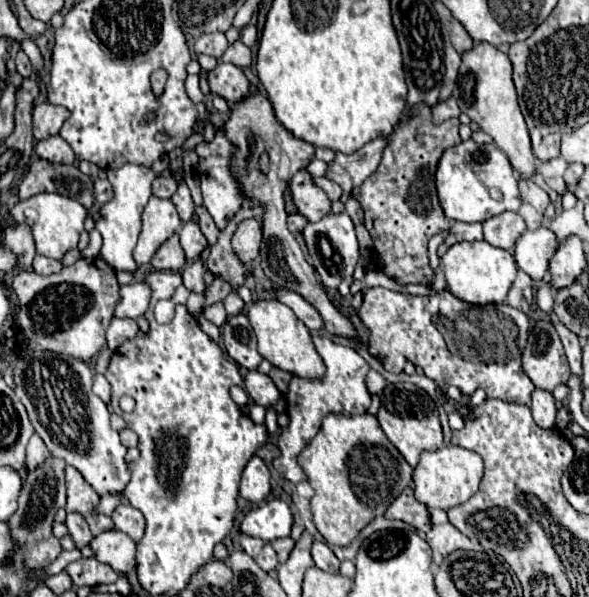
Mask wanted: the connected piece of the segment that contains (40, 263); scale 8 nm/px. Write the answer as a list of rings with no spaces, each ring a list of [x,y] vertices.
[[[37,255],[35,261],[33,261],[33,271],[39,273],[39,275],[53,275],[57,271],[61,271],[61,261],[57,259],[49,259],[49,257],[43,257],[43,255]]]

